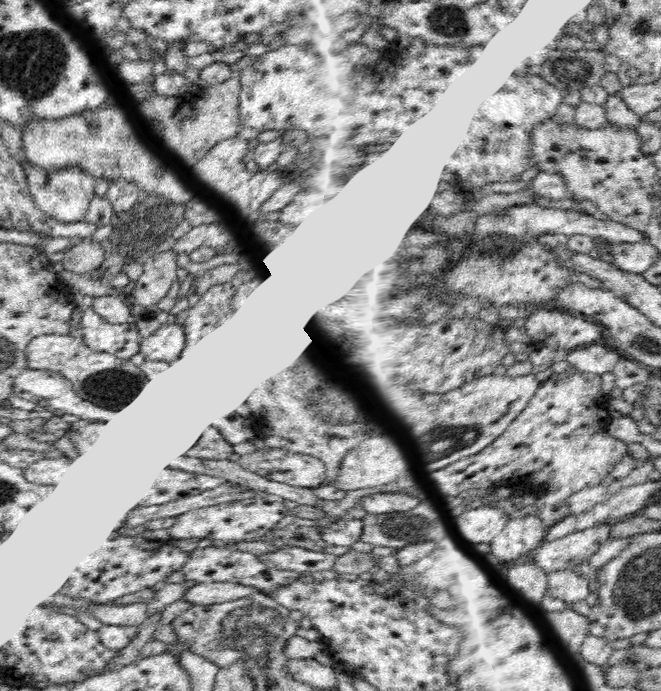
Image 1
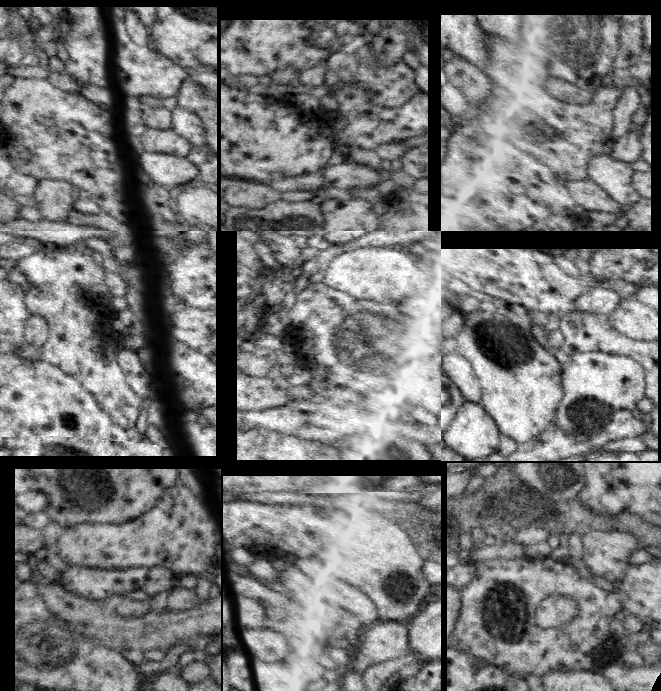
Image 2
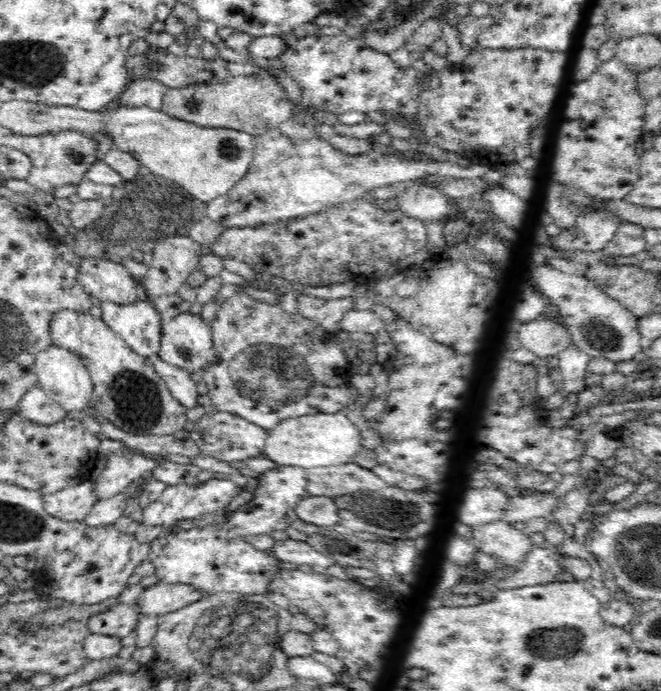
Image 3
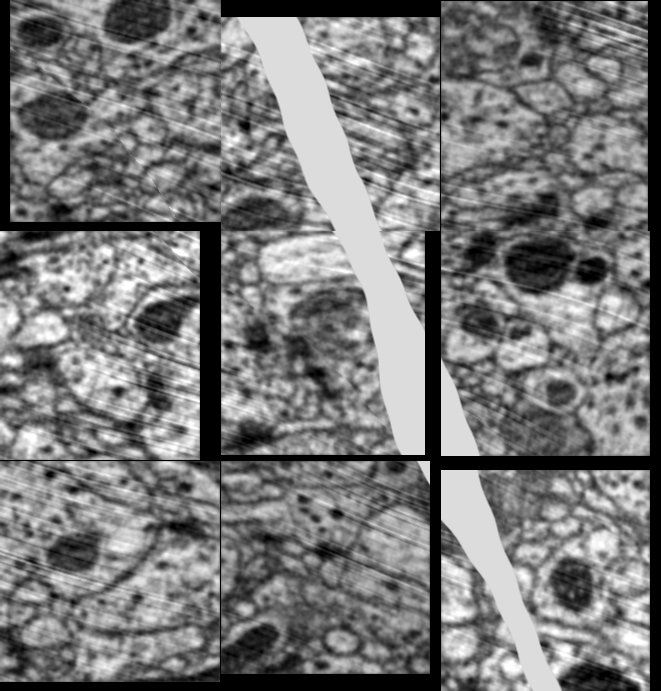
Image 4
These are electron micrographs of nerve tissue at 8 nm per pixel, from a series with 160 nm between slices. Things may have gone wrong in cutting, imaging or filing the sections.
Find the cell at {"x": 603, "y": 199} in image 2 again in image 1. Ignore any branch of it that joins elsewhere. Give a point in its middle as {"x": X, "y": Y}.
{"x": 204, "y": 592}

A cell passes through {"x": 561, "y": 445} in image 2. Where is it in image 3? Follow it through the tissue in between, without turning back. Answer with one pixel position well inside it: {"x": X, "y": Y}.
{"x": 65, "y": 377}

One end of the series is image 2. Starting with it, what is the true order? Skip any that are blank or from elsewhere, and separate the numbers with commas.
2, 4, 3, 1

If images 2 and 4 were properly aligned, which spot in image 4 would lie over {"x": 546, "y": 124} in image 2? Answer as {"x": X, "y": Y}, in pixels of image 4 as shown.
{"x": 495, "y": 33}

